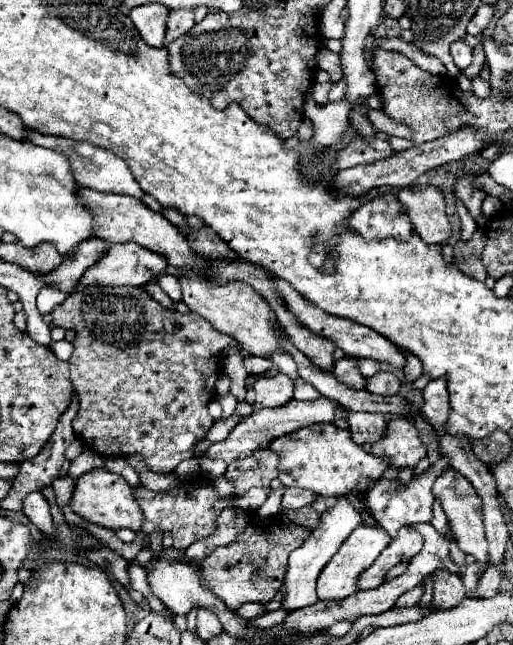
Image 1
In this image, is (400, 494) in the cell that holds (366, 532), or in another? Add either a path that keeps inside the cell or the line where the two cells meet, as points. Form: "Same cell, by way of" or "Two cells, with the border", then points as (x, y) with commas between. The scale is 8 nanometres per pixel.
Two cells, with the border (376, 481), (376, 485), (371, 487), (367, 494), (364, 494), (364, 502), (370, 514), (373, 515), (377, 523), (392, 538)

